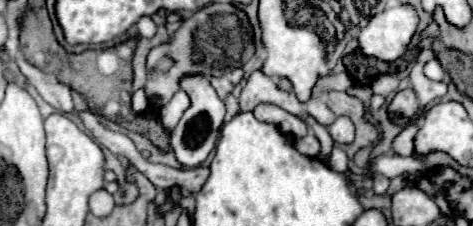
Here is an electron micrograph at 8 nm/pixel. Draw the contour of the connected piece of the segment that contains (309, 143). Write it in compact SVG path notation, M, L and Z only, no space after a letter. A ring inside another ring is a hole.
M309 132L305 138L295 140L295 148L297 148L301 154L313 158L313 156L317 156L317 152L319 152L319 140L315 138L313 132Z

